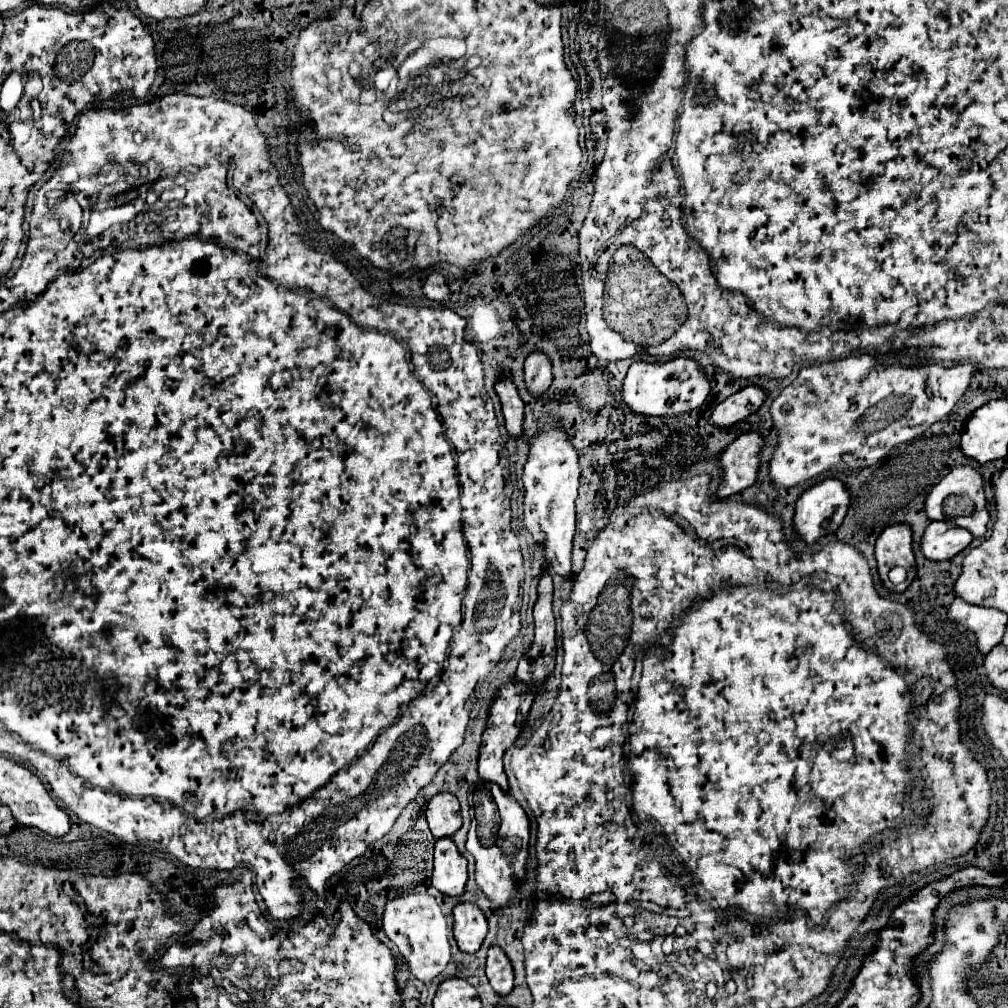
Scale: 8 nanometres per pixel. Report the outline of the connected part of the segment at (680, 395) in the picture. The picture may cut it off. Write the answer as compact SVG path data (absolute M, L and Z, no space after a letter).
M674 358L668 362L634 362L622 386L622 402L634 414L642 416L680 416L702 406L708 394L708 378L690 358Z

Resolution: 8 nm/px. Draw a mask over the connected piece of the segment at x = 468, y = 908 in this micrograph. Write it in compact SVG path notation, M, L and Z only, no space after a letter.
M458 904L454 908L454 938L462 952L474 954L488 932L486 916L474 904Z

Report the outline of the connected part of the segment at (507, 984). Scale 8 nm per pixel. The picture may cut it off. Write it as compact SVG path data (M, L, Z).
M500 946L488 948L488 960L486 960L486 976L490 980L490 986L496 990L496 994L506 996L514 988L514 970Z

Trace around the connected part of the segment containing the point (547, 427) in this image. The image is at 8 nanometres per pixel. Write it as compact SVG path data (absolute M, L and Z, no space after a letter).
M544 418L542 432L530 442L530 456L524 464L524 528L532 534L538 546L544 550L544 558L548 568L554 574L568 578L570 576L570 552L572 552L572 536L574 536L574 500L578 496L578 454L574 446L568 442L564 430L552 418Z

